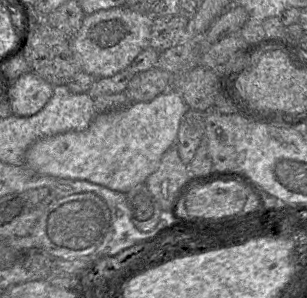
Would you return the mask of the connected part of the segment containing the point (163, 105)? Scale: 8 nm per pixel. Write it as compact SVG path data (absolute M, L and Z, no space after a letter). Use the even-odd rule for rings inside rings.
M167 90L151 101L132 103L120 110L97 114L84 131L69 131L32 144L25 153L24 165L39 174L85 180L127 193L136 185L145 183L148 176L158 169L163 154L176 143L180 121L187 109L177 92Z

